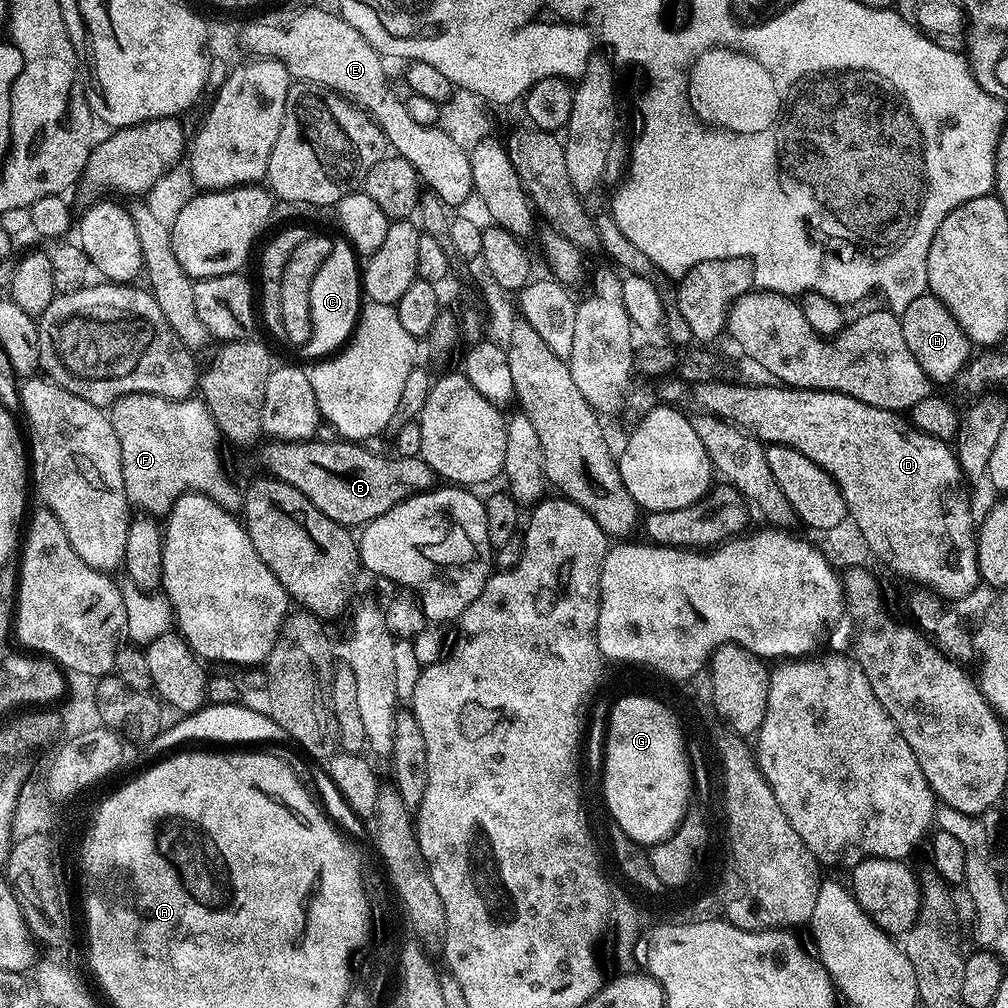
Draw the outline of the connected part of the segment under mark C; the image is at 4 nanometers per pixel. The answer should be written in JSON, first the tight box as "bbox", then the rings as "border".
{"bbox":[302,238,362,362],"border":[[[343,238],[333,239],[330,255],[326,262],[322,262],[318,274],[314,274],[314,286],[310,286],[312,333],[302,346],[305,361],[315,362],[321,358],[331,357],[352,337],[362,307],[362,268],[356,263],[358,257],[352,245]]]}

